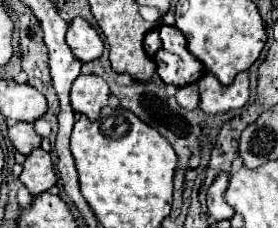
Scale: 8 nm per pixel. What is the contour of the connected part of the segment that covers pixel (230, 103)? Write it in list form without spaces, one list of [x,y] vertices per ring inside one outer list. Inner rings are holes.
[[[206,73],[200,81],[200,109],[208,115],[226,113],[230,109],[240,109],[250,99],[248,89],[248,73],[238,73],[234,83],[224,87],[218,83],[218,79],[212,73]]]

